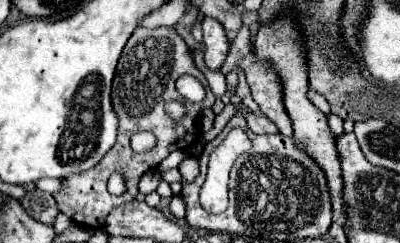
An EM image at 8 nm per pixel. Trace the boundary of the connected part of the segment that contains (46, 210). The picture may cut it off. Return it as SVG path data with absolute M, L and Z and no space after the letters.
M34 190L34 192L28 192L20 204L24 206L24 210L38 222L42 224L48 224L48 226L54 226L56 222L56 216L60 214L58 210L58 204L56 200L52 198L52 194L48 192L42 192L42 190Z

